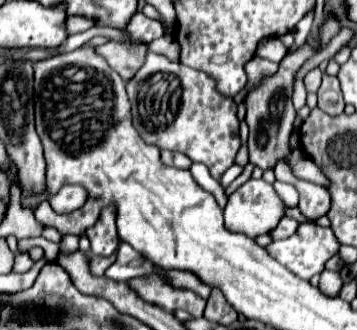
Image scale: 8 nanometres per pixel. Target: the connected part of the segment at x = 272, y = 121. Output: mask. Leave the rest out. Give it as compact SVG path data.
M307 44L293 54L287 54L281 60L277 74L273 74L271 78L265 78L261 82L261 86L257 86L245 98L245 102L247 102L247 118L245 120L249 126L249 158L251 158L251 164L261 170L273 170L279 160L283 160L287 164L287 158L291 156L289 136L291 136L293 120L295 120L295 108L291 102L293 78L295 78L295 72L301 68L301 64L307 58L311 58L313 54L315 54L315 50L311 50Z

